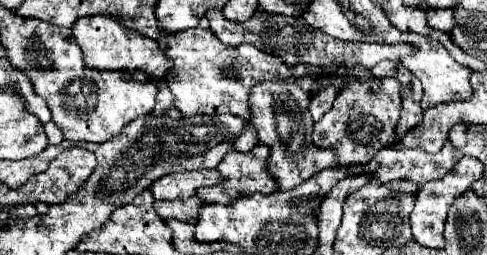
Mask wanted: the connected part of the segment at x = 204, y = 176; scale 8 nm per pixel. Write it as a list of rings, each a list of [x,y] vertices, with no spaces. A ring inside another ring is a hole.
[[[194,170],[194,172],[182,172],[182,174],[168,174],[156,180],[150,192],[156,200],[182,200],[188,196],[194,196],[200,186],[214,184],[214,180],[220,180],[220,178],[222,174],[218,170]]]

